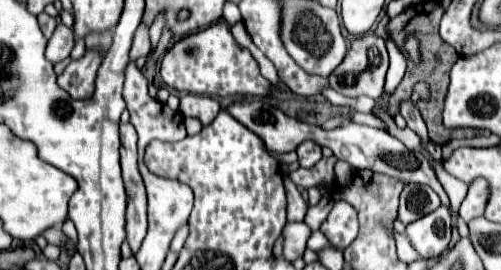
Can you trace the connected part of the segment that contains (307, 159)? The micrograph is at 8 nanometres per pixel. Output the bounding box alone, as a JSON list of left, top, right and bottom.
[296,141,322,167]

